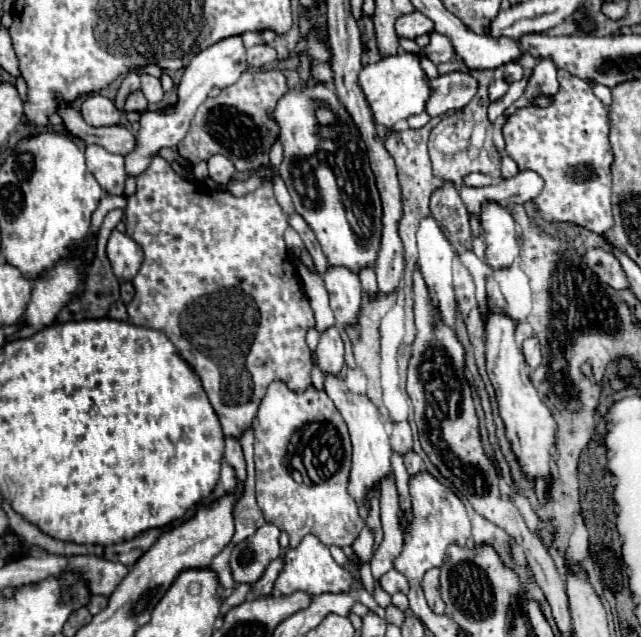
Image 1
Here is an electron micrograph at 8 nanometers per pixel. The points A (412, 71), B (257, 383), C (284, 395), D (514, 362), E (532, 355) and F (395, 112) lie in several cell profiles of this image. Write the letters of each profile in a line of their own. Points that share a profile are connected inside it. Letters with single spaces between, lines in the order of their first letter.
A F
B
C
D
E

